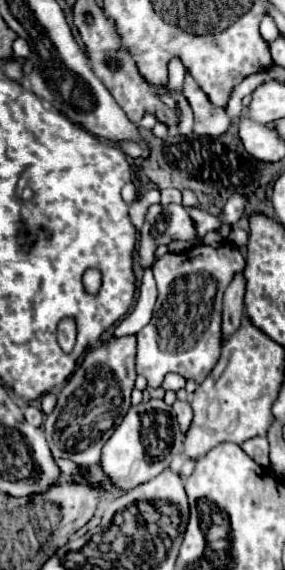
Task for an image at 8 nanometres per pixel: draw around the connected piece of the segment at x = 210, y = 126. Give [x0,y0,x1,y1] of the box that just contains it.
[183,71,231,137]

